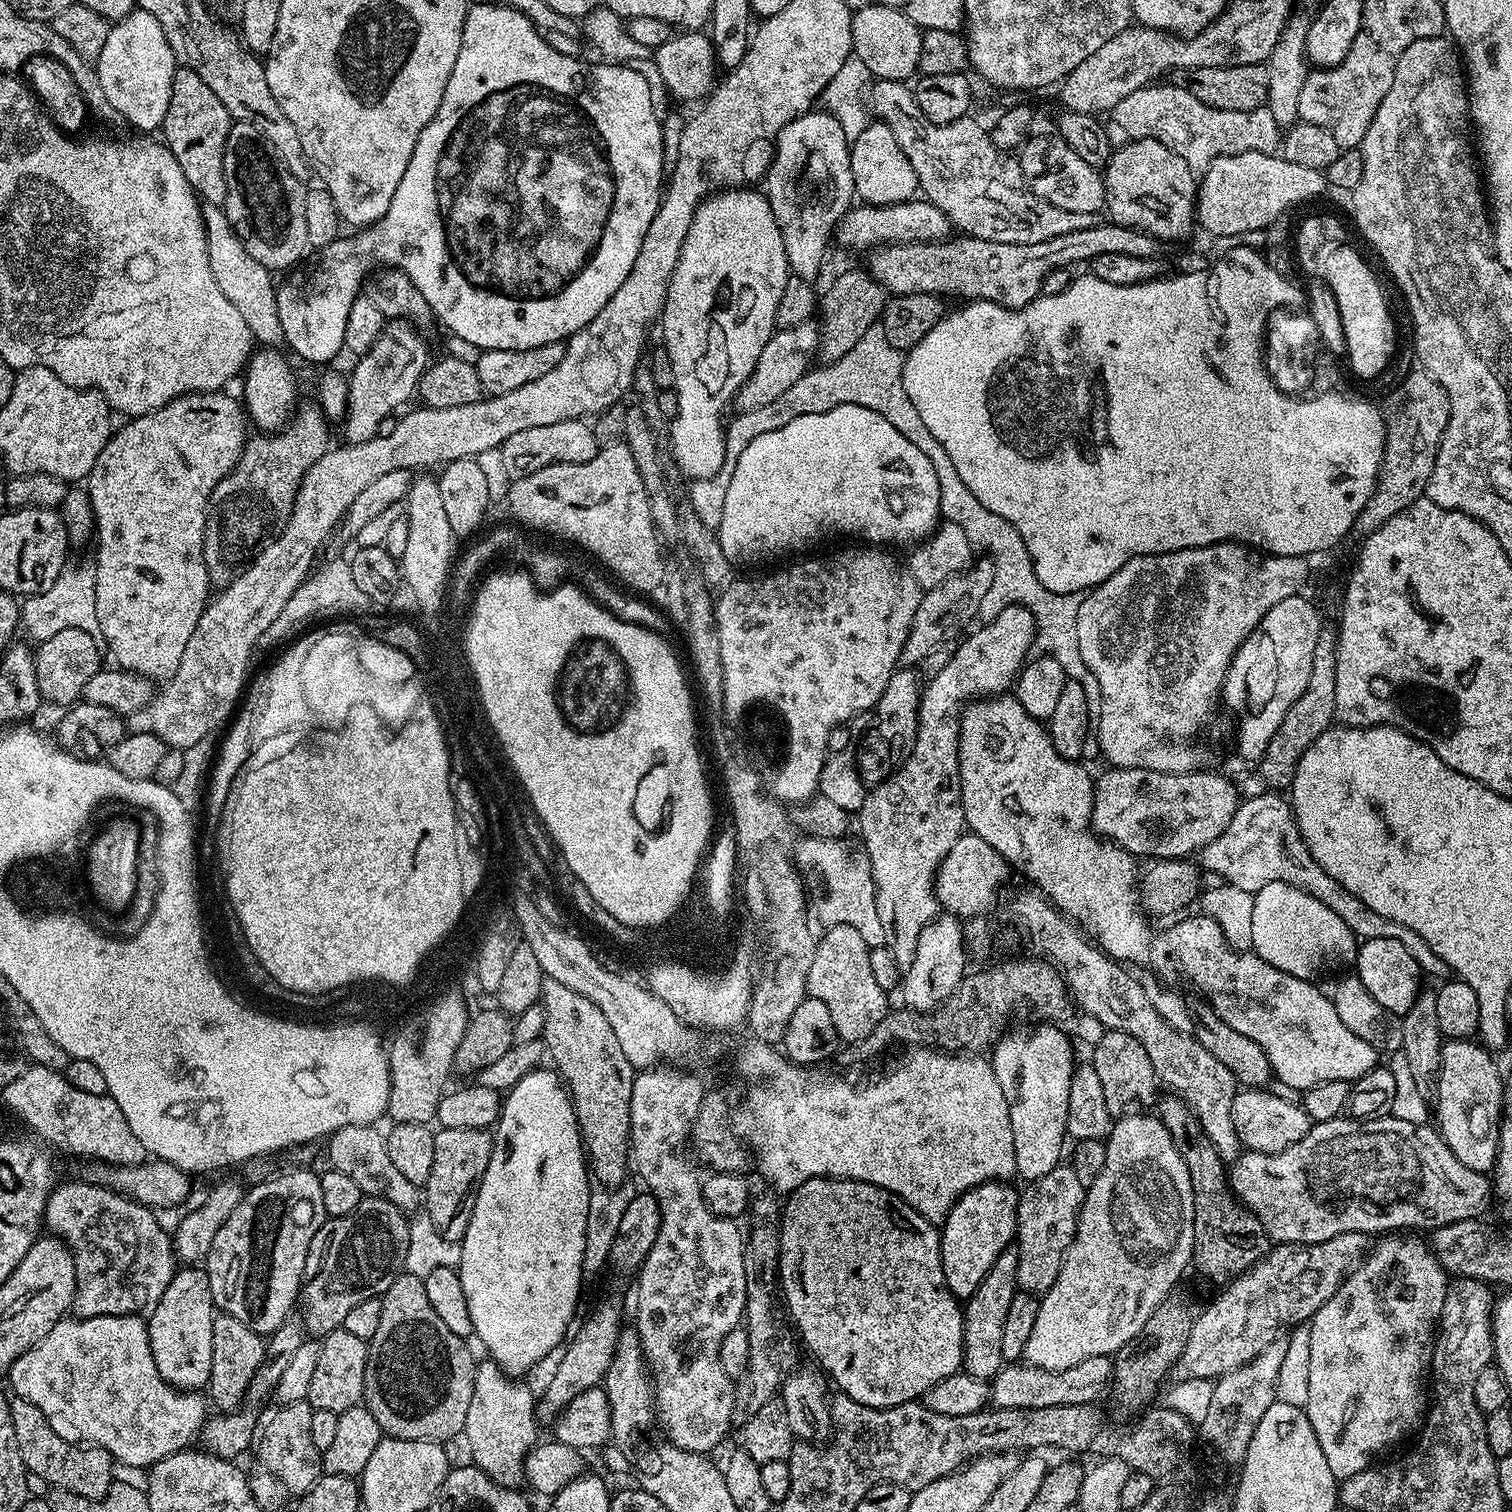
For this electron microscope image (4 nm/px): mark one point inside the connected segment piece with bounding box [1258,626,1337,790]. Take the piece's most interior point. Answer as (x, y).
(1307, 719)

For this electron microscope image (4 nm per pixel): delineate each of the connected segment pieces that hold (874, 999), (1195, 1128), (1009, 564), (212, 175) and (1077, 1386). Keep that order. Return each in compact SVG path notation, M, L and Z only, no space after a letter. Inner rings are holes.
M834 924L827 929L824 937L816 940L816 952L810 965L807 995L818 998L830 1009L834 1030L838 1030L845 1045L857 1044L884 1015L889 1012L889 993L878 986L870 970L870 947L862 934L852 925Z
M1179 1094L1167 1095L1159 1097L1158 1115L1190 1170L1190 1186L1194 1190L1194 1268L1220 1286L1254 1267L1268 1252L1270 1241L1264 1235L1262 1222L1233 1196L1225 1161L1208 1141L1196 1113Z
M904 404L904 408L888 408L888 416L892 416L892 420L896 420L896 424L900 424L900 428L904 428L904 432L908 432L908 436L912 436L912 440L916 440L916 444L920 444L920 448L924 448L924 452L928 452L928 456L932 456L932 459L936 460L936 468L940 468L941 517L954 522L956 526L961 526L972 544L977 549L984 549L982 551L995 564L992 584L977 610L979 619L984 622L993 620L1002 610L1016 604L1022 604L1024 608L1029 608L1032 617L1036 620L1035 643L1040 648L1039 651L1052 656L1064 667L1064 673L1067 674L1068 679L1076 680L1082 685L1089 709L1099 709L1102 702L1102 690L1098 686L1098 678L1094 678L1094 674L1090 674L1086 662L1082 662L1082 653L1078 650L1080 638L1076 634L1078 609L1085 601L1087 593L1076 591L1070 594L1054 594L1050 590L1046 590L1046 586L1042 586L1042 582L1038 582L1038 574L1034 574L1032 559L1018 530L1014 529L1014 526L1010 526L1010 522L1005 517L986 510L986 506L979 502L978 498L975 498L970 488L959 477L954 462L950 461L950 456L943 449L942 444L927 429L926 422L922 422L916 406L908 408L908 404Z
M183 66L177 67L174 82L170 90L170 106L166 106L166 118L162 125L163 143L178 158L186 182L196 192L205 205L222 206L226 202L226 174L224 173L224 151L226 138L230 134L234 121L222 106L222 101L194 70Z
M1095 1356L1066 1370L1035 1368L1027 1362L1012 1362L990 1381L990 1400L997 1408L1049 1408L1071 1404L1096 1404L1112 1383L1112 1356Z

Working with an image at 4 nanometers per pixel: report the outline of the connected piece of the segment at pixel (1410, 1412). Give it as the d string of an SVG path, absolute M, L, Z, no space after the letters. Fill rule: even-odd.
M1388 1234L1377 1239L1380 1241L1371 1245L1367 1255L1310 1321L1306 1411L1310 1426L1314 1426L1314 1438L1318 1438L1318 1446L1322 1446L1322 1454L1326 1454L1326 1462L1340 1482L1373 1467L1379 1452L1406 1439L1412 1431L1415 1433L1426 1416L1432 1345L1436 1343L1450 1277L1433 1254L1429 1241L1416 1236L1419 1235Z

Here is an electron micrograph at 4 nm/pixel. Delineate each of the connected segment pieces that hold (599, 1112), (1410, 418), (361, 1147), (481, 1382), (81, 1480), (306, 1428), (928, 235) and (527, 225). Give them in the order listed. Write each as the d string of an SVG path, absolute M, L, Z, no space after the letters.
M545 979L542 993L544 1005L543 1045L547 1059L552 1059L555 1071L572 1097L572 1106L576 1110L576 1121L580 1127L580 1135L586 1153L587 1163L593 1177L600 1179L604 1186L620 1186L625 1183L624 1175L630 1172L630 1098L634 1090L634 1078L637 1069L633 1068L630 1058L626 1058L622 1046L614 1030L610 1030L610 1022L606 1022L606 1014L590 998L582 998L570 986L562 986L562 982Z
M1412 372L1382 403L1384 413L1384 461L1376 479L1376 492L1358 514L1355 531L1367 534L1378 530L1398 510L1406 510L1410 502L1421 499L1428 491L1430 474L1434 474L1434 458L1450 418L1450 398L1429 372Z
M373 1125L348 1126L332 1133L327 1139L329 1164L335 1171L342 1174L349 1174L354 1182L357 1182L364 1194L369 1196L379 1196L386 1199L397 1209L403 1212L411 1212L420 1204L419 1187L407 1181L405 1177L394 1167L391 1161L388 1144L385 1135L377 1131Z
M490 1358L481 1359L476 1365L474 1390L470 1394L470 1406L466 1409L462 1440L472 1451L471 1463L504 1488L519 1489L525 1483L524 1460L538 1440L538 1400L524 1382L503 1372Z
M16 1398L11 1401L10 1407L14 1442L18 1442L18 1454L31 1475L42 1478L53 1489L61 1492L78 1494L93 1502L104 1499L114 1483L114 1461L109 1452L95 1446L71 1444L58 1438L58 1434L54 1434L46 1422L42 1410L38 1410L38 1406L30 1406L30 1402Z
M303 1400L281 1404L275 1410L277 1412L269 1418L268 1425L265 1428L263 1425L255 1445L256 1452L260 1455L259 1467L269 1472L289 1497L299 1498L306 1495L322 1475L322 1453L310 1438L310 1422L314 1419L314 1409L307 1400Z
M913 198L903 200L900 204L861 203L859 206L849 208L835 230L834 240L837 245L840 243L844 248L853 248L854 251L864 254L886 244L913 244L916 240L946 240L953 235L953 232L950 218L945 212L938 210L938 206L934 206L923 198Z
M488 2L488 4L473 3L466 14L466 22L462 30L462 46L458 50L458 62L454 62L450 82L446 82L446 94L442 94L442 106L438 106L438 114L434 114L434 118L426 126L426 130L422 130L422 134L418 134L418 146L414 146L414 154L410 154L410 166L406 166L406 174L402 174L402 182L398 182L398 190L394 190L394 199L390 201L390 208L386 210L386 214L382 214L382 218L376 223L369 224L368 227L359 229L355 234L352 234L356 236L344 234L333 244L326 246L319 253L320 261L317 262L316 269L309 274L308 281L305 284L280 284L277 287L278 319L282 324L283 343L288 344L289 349L287 348L287 351L293 357L295 357L294 355L301 356L308 364L324 366L332 362L332 359L344 348L344 331L346 330L346 318L350 318L350 306L356 301L357 296L361 295L364 281L373 271L374 266L396 268L397 271L406 274L406 278L410 278L410 282L414 282L414 286L418 286L418 290L422 290L422 298L426 298L426 302L430 302L433 317L437 321L441 320L449 328L447 331L451 335L466 338L467 341L474 343L481 350L530 350L547 344L559 344L565 338L573 336L578 330L582 330L582 326L589 324L598 314L598 310L602 310L606 306L606 302L610 302L610 298L614 298L614 290L618 290L618 286L622 286L622 282L626 282L626 278L630 274L630 266L634 266L634 258L638 258L642 238L646 238L646 230L650 230L650 222L660 205L662 189L666 184L666 163L663 154L662 120L659 115L656 117L656 112L652 109L652 88L648 85L647 78L636 69L639 67L625 66L623 63L613 62L587 64L586 61L587 59L584 58L558 54L558 50L551 48L540 29L534 27L530 18L526 18L526 14L522 14L513 8L498 6L494 2Z

